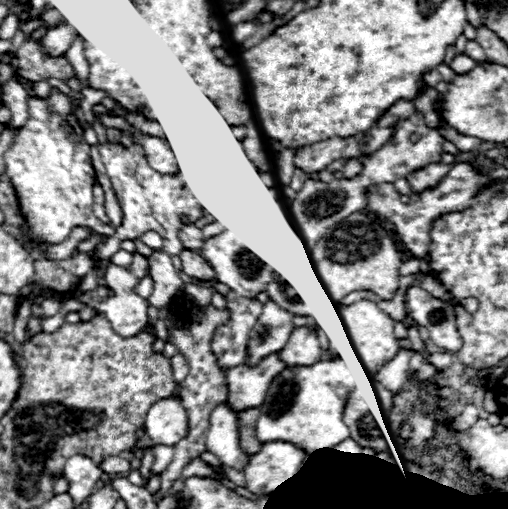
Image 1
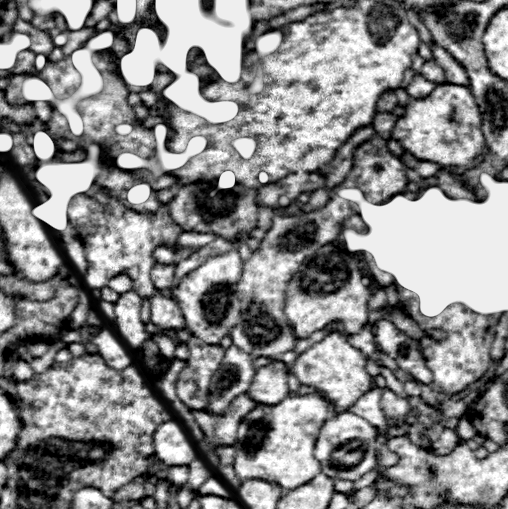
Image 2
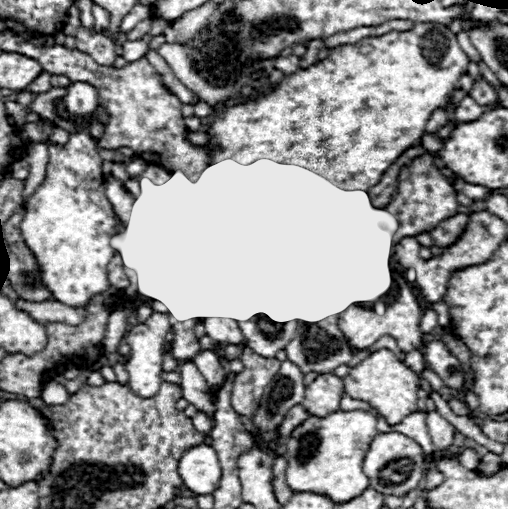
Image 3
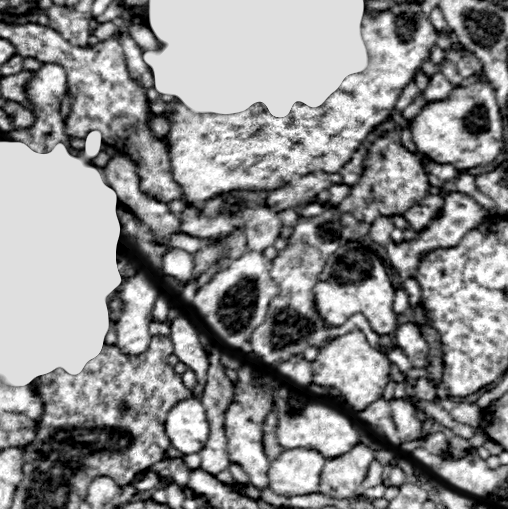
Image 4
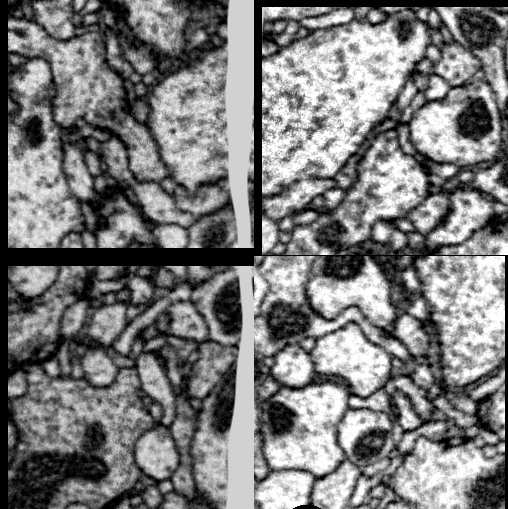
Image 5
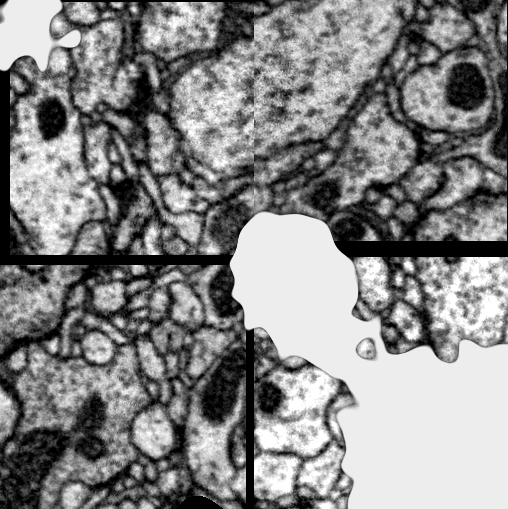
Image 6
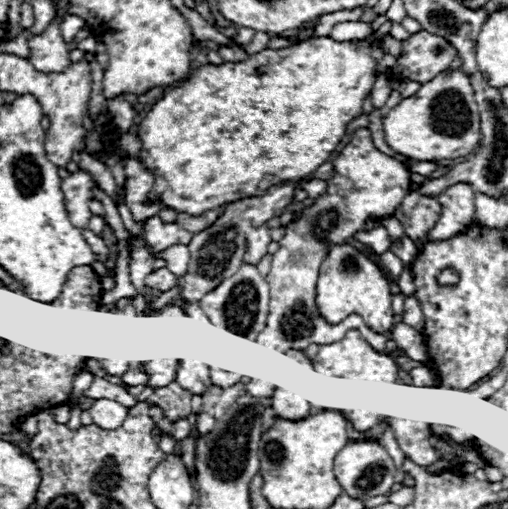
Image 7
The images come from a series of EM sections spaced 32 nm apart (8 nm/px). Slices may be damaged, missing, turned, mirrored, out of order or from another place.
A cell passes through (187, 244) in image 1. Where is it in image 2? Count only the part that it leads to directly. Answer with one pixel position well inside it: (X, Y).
(162, 277)

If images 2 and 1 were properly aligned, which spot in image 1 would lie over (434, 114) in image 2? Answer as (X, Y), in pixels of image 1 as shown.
(474, 89)

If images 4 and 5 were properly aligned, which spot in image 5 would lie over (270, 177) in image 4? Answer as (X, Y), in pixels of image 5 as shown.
(270, 182)

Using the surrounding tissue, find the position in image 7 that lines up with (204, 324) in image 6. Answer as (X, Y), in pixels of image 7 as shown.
(211, 381)

